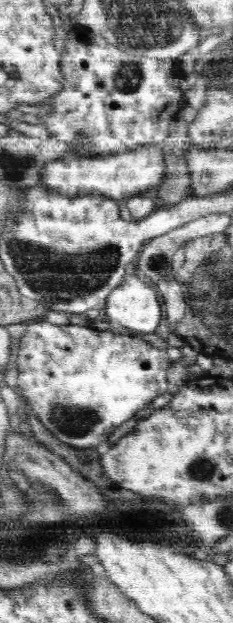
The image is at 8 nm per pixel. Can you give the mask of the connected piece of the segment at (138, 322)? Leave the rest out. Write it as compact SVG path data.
M126 274L125 280L115 289L102 314L110 322L118 322L125 328L152 334L162 320L162 308L156 290L137 274Z

